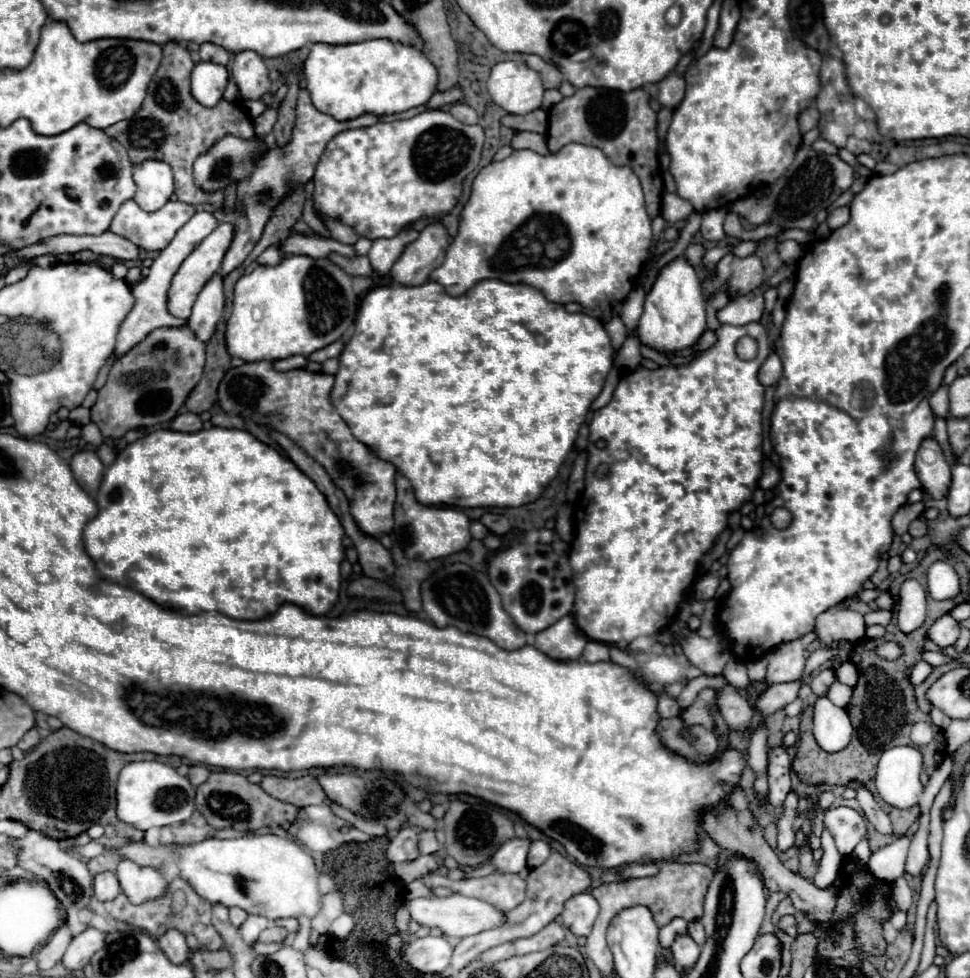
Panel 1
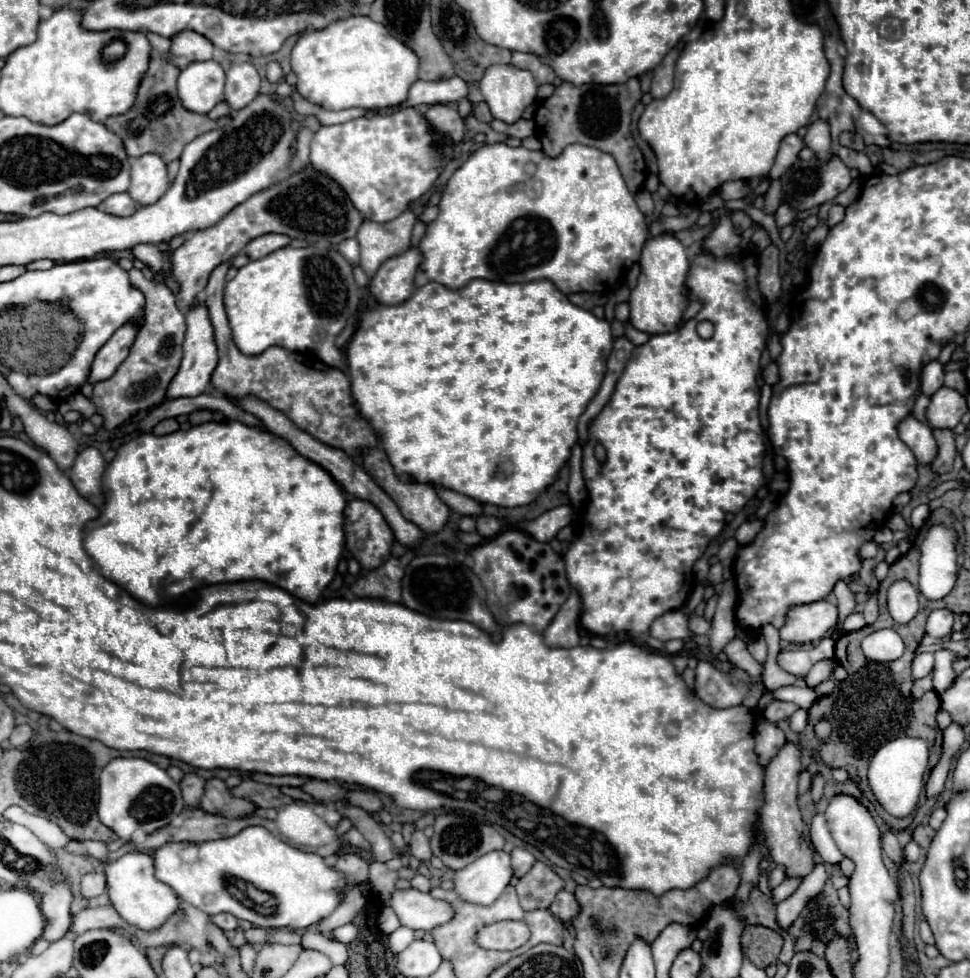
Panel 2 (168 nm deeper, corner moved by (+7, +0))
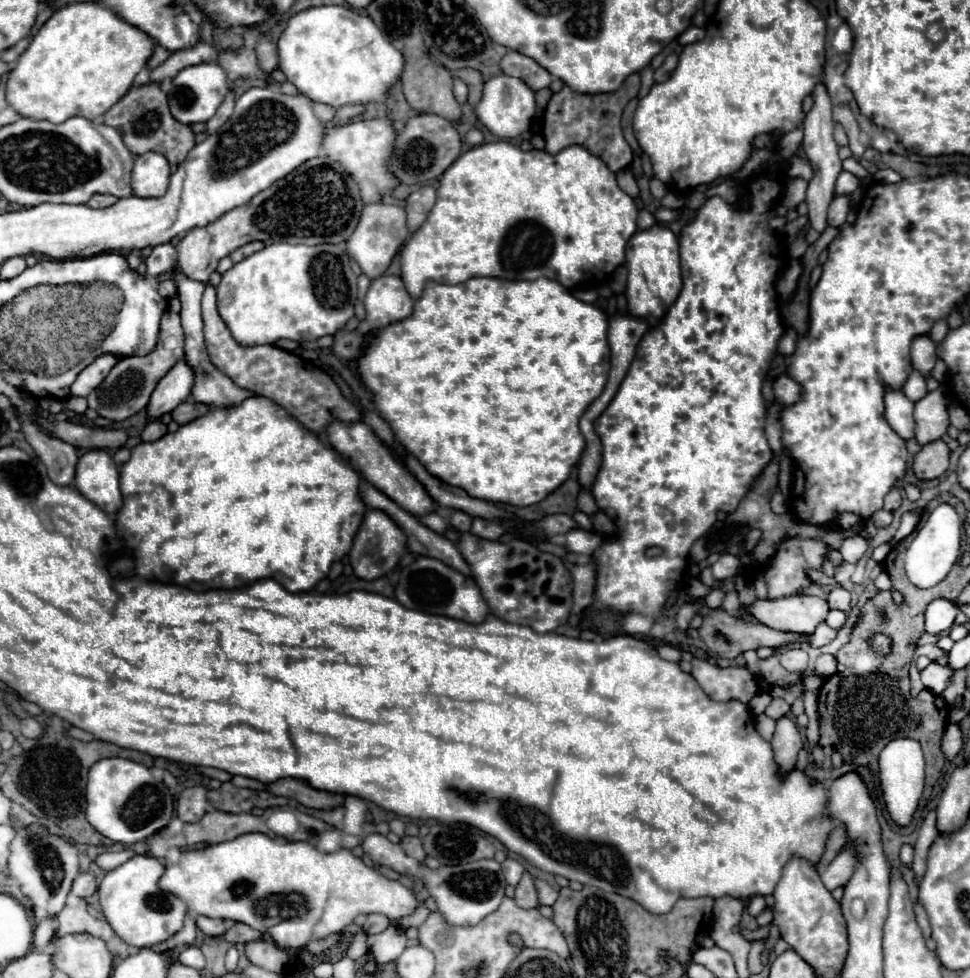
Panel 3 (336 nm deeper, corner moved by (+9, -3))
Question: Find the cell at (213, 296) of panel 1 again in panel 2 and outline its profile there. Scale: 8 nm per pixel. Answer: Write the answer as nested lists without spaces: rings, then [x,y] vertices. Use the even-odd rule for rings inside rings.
[[[204,303],[192,305],[192,309],[186,313],[186,341],[184,341],[184,357],[180,363],[178,373],[174,375],[174,381],[170,381],[166,397],[168,399],[178,399],[178,397],[196,397],[206,391],[210,385],[212,371],[216,369],[218,363],[218,353],[216,353],[216,343],[214,343],[214,329],[208,319],[208,309]]]

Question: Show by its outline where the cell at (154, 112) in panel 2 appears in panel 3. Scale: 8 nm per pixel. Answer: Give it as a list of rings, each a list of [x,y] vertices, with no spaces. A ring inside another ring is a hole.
[[[150,82],[142,86],[134,86],[118,104],[114,104],[106,114],[104,114],[104,124],[116,128],[126,144],[126,148],[134,154],[146,154],[146,152],[158,152],[162,154],[170,166],[178,166],[186,152],[196,144],[194,142],[194,132],[190,126],[180,124],[168,108],[168,96],[160,88],[160,84]]]

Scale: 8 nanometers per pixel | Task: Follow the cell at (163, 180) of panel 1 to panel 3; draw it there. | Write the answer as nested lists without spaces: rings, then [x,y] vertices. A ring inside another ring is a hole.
[[[146,152],[134,160],[132,192],[140,198],[160,198],[168,188],[170,164],[158,152]]]

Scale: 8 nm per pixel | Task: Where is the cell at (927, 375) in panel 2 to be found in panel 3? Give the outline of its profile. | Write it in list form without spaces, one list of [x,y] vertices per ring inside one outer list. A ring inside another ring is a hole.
[[[918,336],[914,342],[912,342],[912,366],[916,372],[920,372],[924,378],[930,378],[932,374],[932,368],[938,360],[936,356],[936,346],[934,342],[930,340],[930,336]]]

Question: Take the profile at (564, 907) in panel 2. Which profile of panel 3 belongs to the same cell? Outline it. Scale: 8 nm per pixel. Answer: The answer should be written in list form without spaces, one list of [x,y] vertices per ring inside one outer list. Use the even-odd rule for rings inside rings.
[[[536,880],[536,890],[542,906],[552,906],[558,900],[558,892],[552,886],[548,886],[544,880]]]

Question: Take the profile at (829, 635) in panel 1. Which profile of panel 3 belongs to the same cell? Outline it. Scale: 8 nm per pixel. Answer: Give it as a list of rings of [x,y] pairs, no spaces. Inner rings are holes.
[[[798,594],[780,600],[756,600],[748,612],[774,630],[808,636],[826,620],[830,608],[824,598]]]

